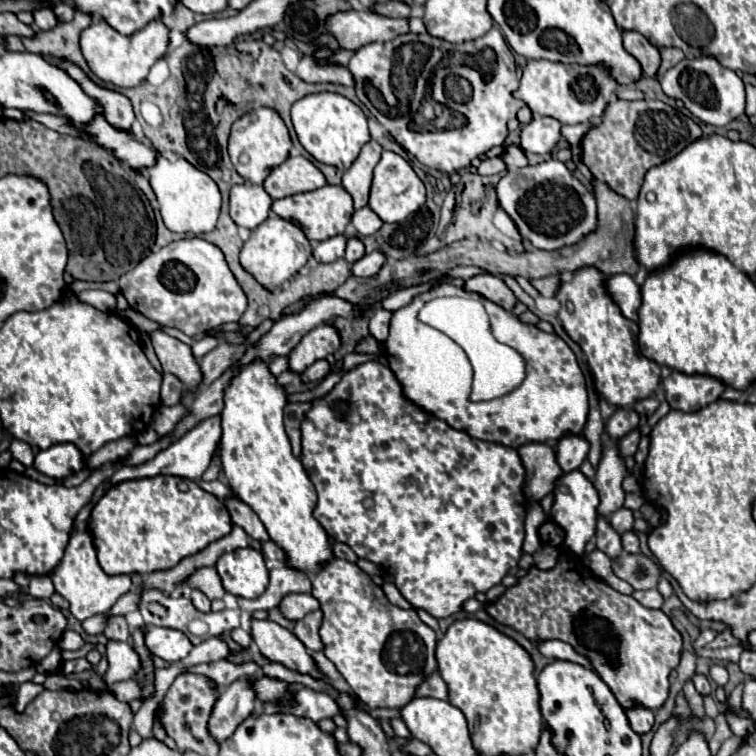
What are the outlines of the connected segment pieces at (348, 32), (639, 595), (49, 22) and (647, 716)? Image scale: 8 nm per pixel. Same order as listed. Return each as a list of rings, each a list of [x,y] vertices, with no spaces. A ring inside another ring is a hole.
[[[348,9],[328,15],[324,27],[330,35],[336,37],[340,47],[350,51],[356,51],[358,47],[374,41],[384,43],[410,31],[406,19],[390,19],[368,9],[366,11]]]
[[[658,589],[634,591],[634,593],[632,593],[632,597],[634,597],[638,603],[642,603],[644,607],[650,607],[650,609],[660,609],[660,607],[662,607],[662,603],[664,603],[664,599],[662,599],[662,595],[658,593]]]
[[[50,7],[32,11],[32,15],[34,15],[34,23],[36,23],[36,27],[42,29],[42,31],[48,31],[48,29],[52,29],[52,27],[58,25],[58,19],[56,19],[56,15],[52,13]]]
[[[632,705],[626,709],[626,717],[628,717],[628,723],[630,727],[636,731],[636,733],[648,733],[654,725],[654,711],[652,709],[646,709],[642,705]]]

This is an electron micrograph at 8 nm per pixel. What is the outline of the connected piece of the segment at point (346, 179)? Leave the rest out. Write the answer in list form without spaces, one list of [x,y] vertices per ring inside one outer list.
[[[370,139],[362,147],[358,159],[342,175],[342,187],[352,195],[354,209],[360,209],[360,207],[368,205],[368,195],[370,195],[370,185],[372,185],[372,171],[376,167],[376,163],[380,161],[380,155],[382,155],[382,147],[374,139]]]

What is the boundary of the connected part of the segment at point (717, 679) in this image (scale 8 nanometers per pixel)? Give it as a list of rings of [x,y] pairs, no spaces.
[[[712,665],[710,671],[708,671],[708,677],[710,677],[716,685],[724,687],[726,681],[728,681],[728,671],[726,671],[722,665]]]

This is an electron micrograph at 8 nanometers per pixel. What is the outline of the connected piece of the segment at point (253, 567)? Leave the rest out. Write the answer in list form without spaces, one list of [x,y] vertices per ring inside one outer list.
[[[252,547],[224,553],[216,565],[228,593],[256,599],[268,585],[268,567],[260,551]]]

